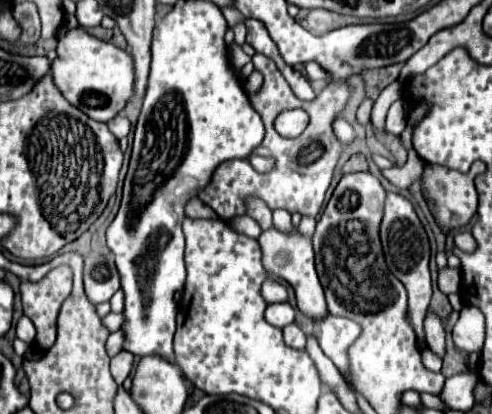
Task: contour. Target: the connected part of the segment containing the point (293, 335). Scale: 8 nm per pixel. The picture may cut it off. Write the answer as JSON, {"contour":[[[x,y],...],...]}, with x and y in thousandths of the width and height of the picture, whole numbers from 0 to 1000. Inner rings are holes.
{"contour":[[[602,783],[581,787],[573,802],[577,802],[577,821],[581,821],[581,831],[585,831],[589,841],[602,841],[602,845],[622,841],[622,807],[618,807]]]}

